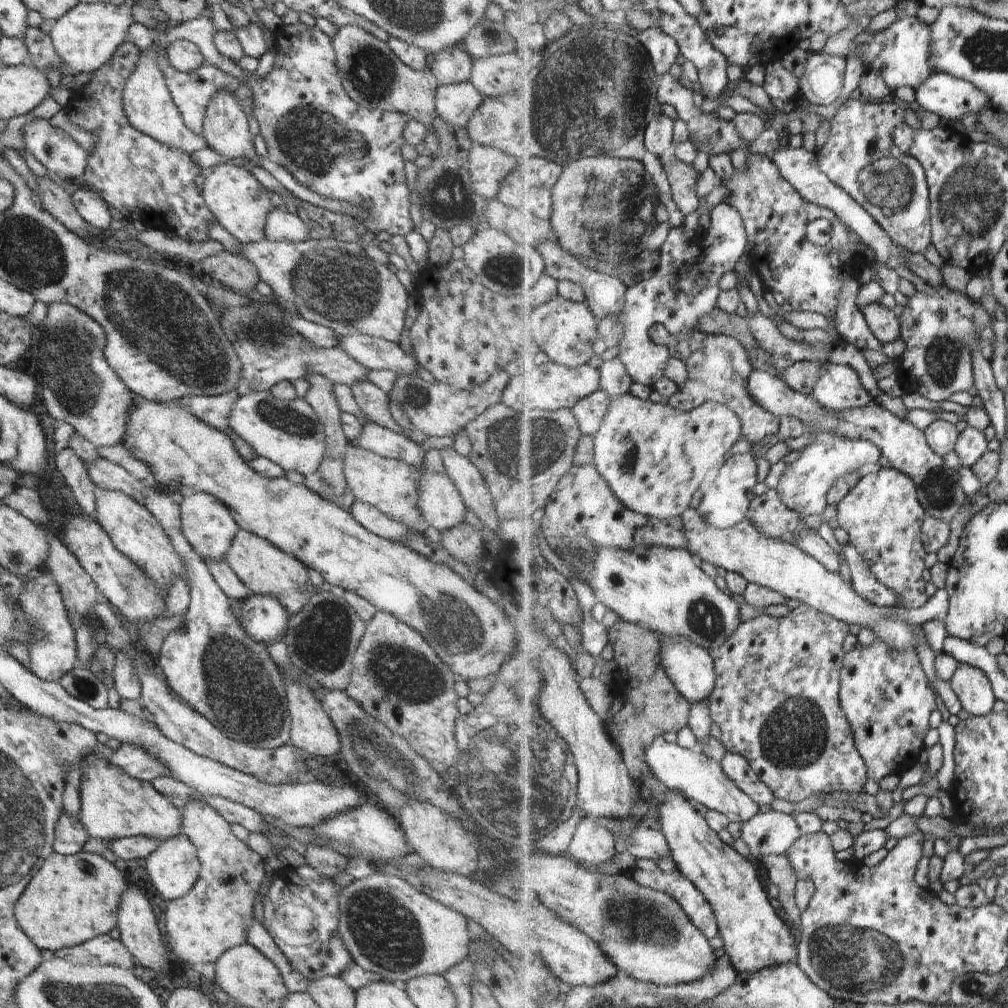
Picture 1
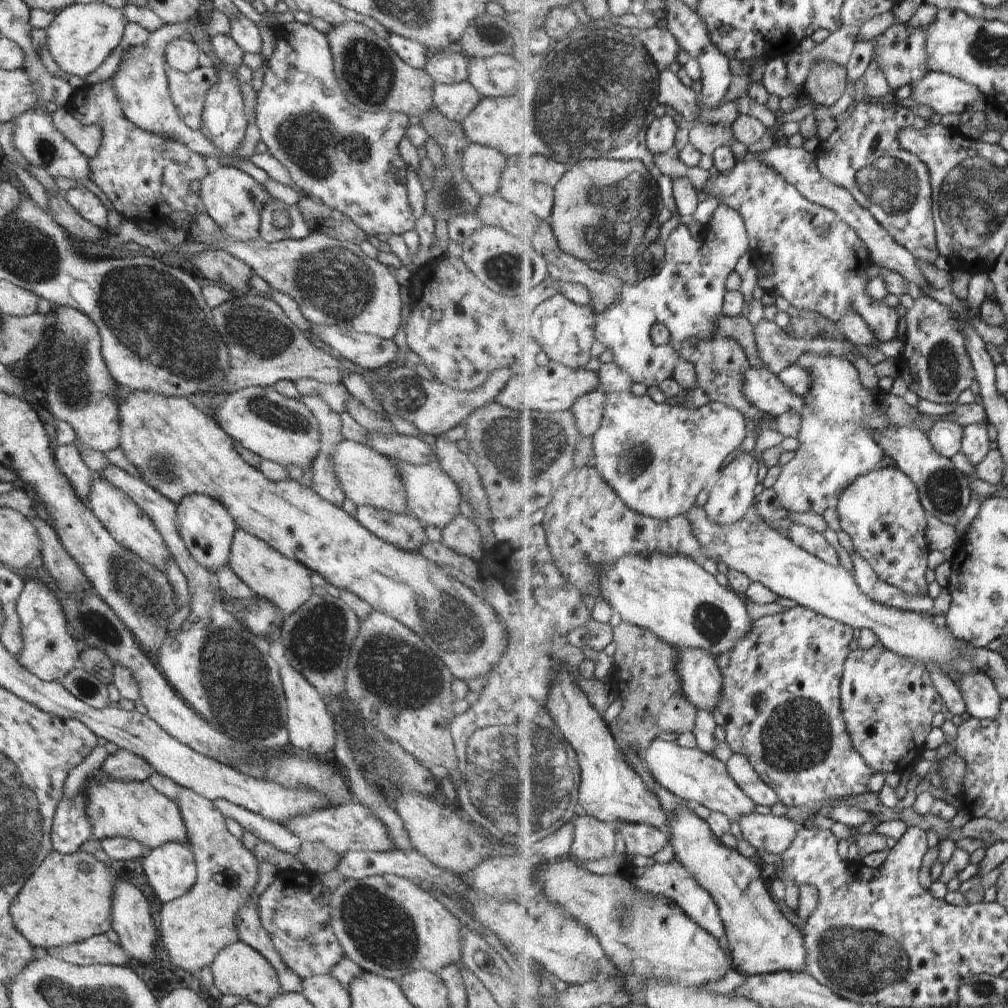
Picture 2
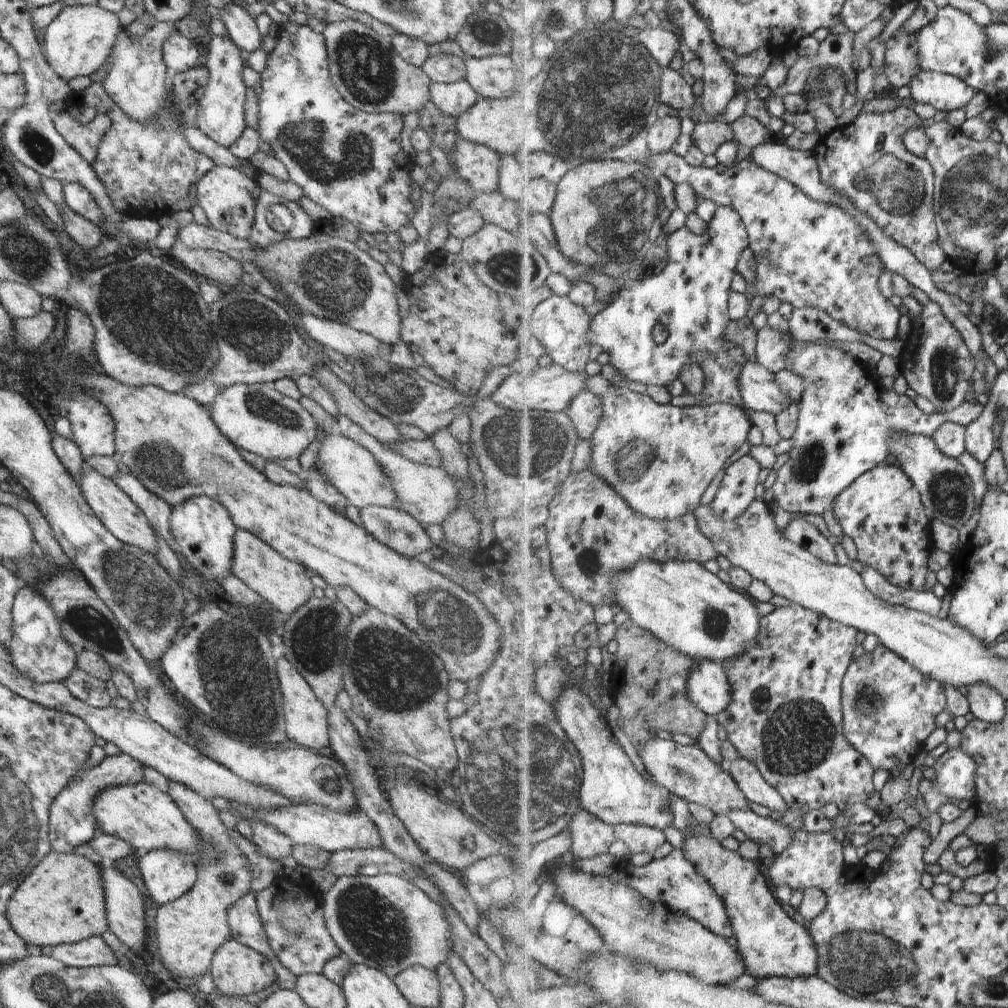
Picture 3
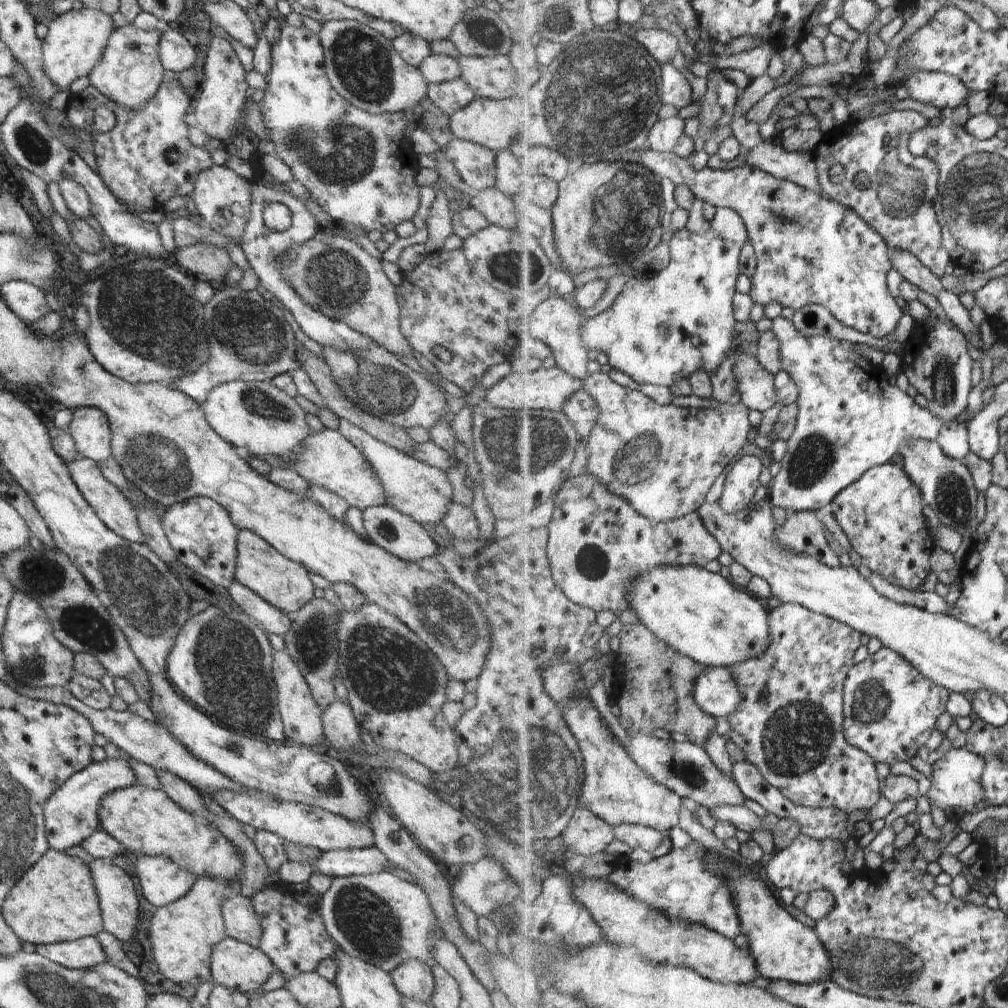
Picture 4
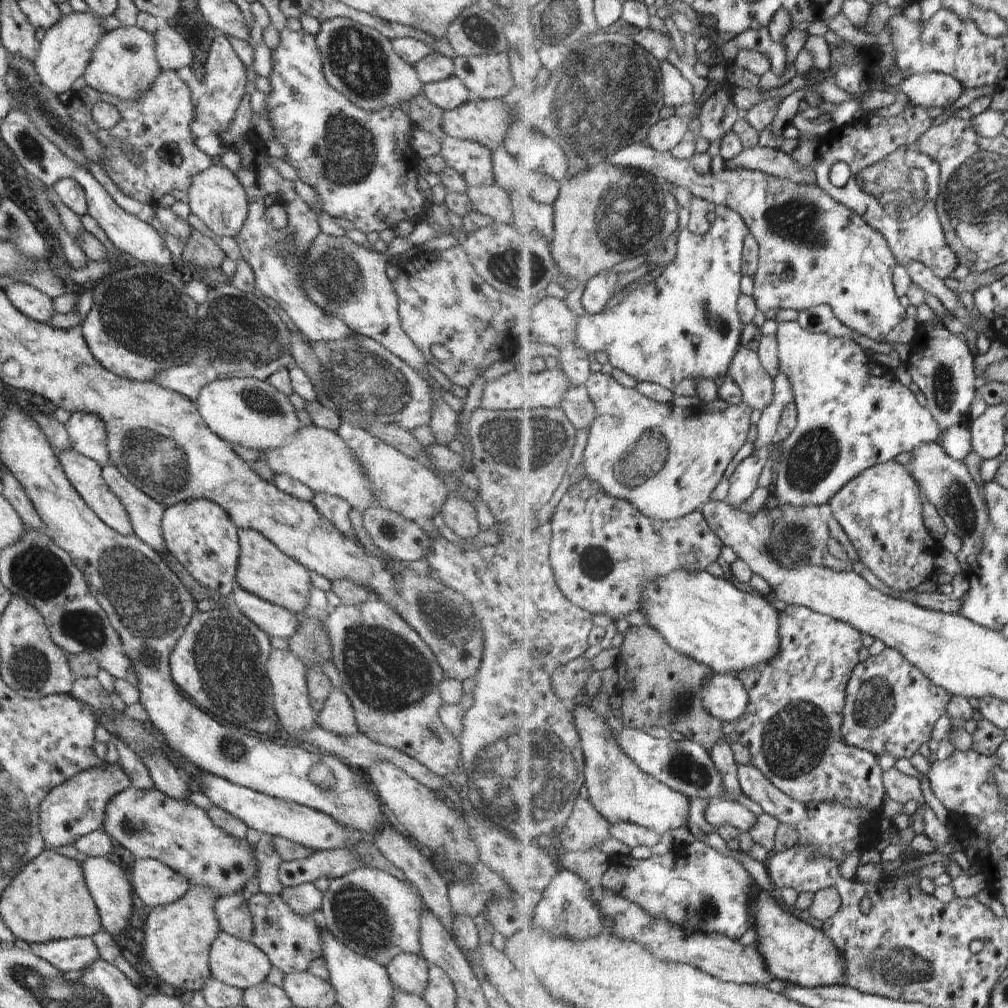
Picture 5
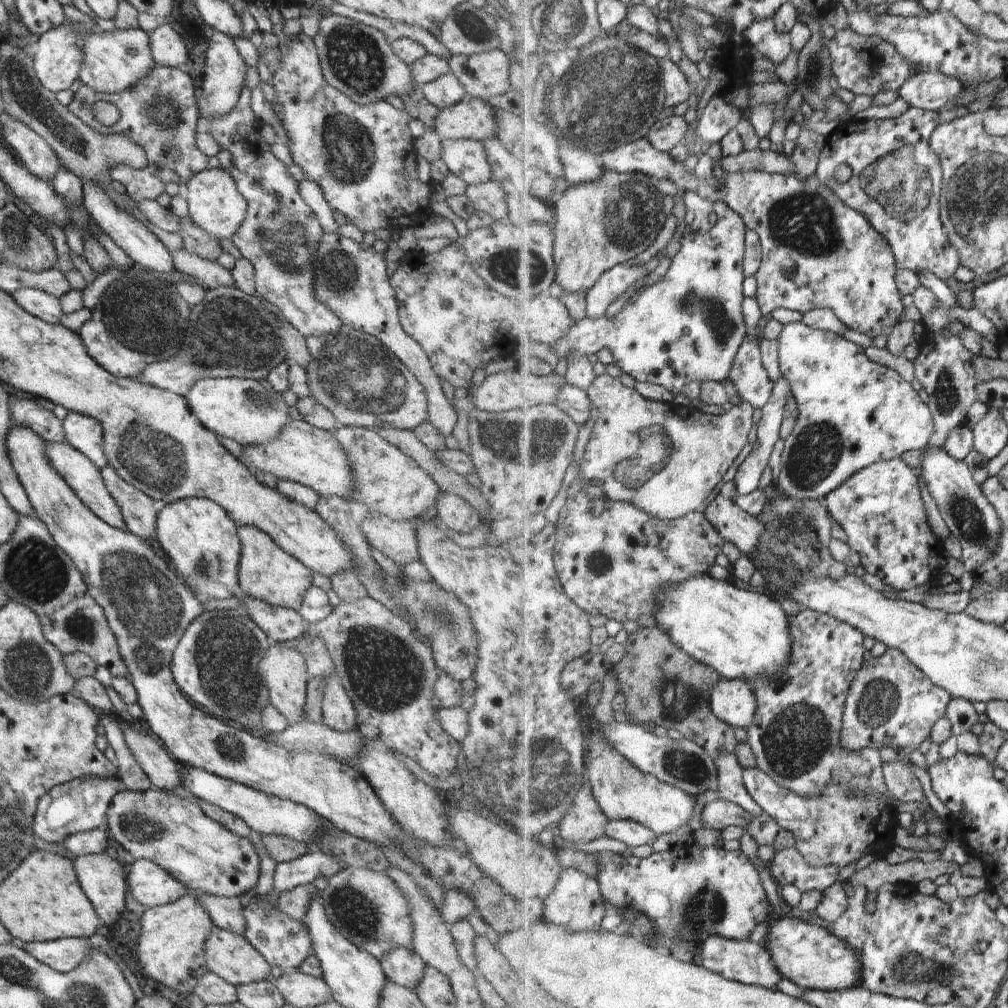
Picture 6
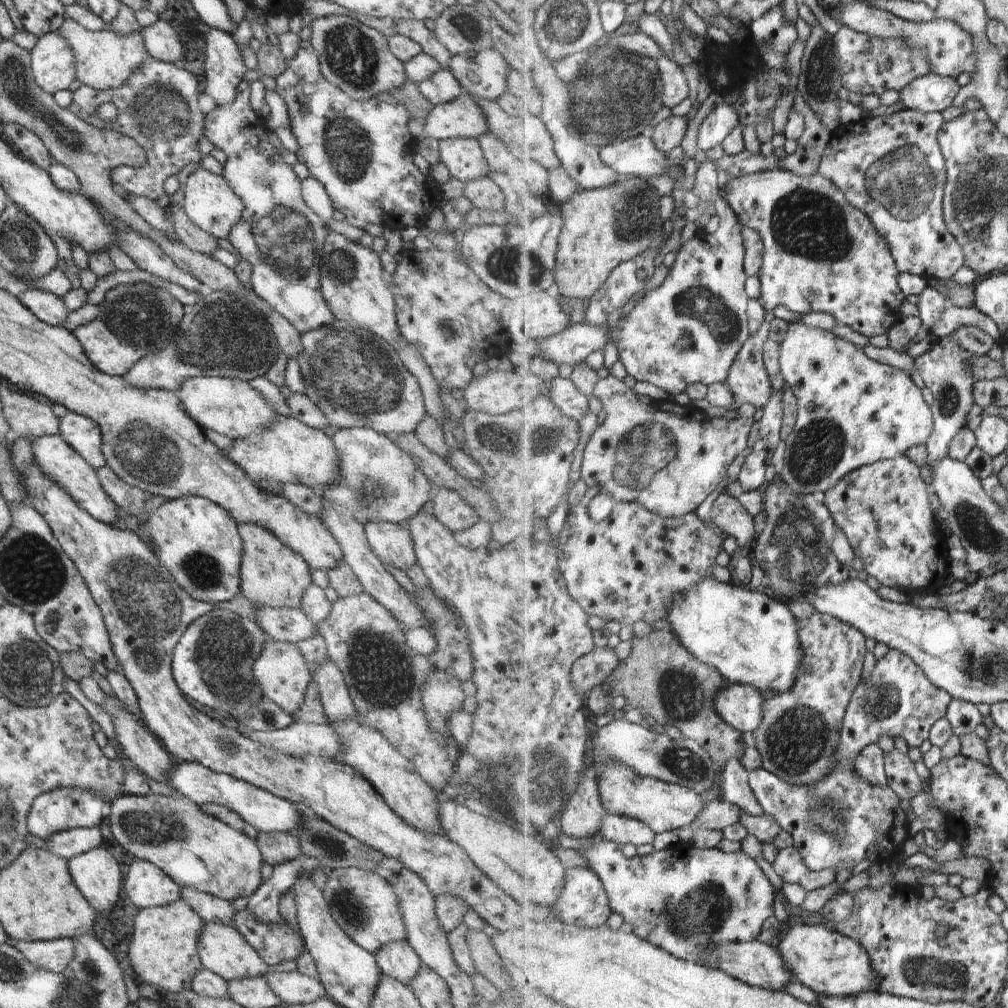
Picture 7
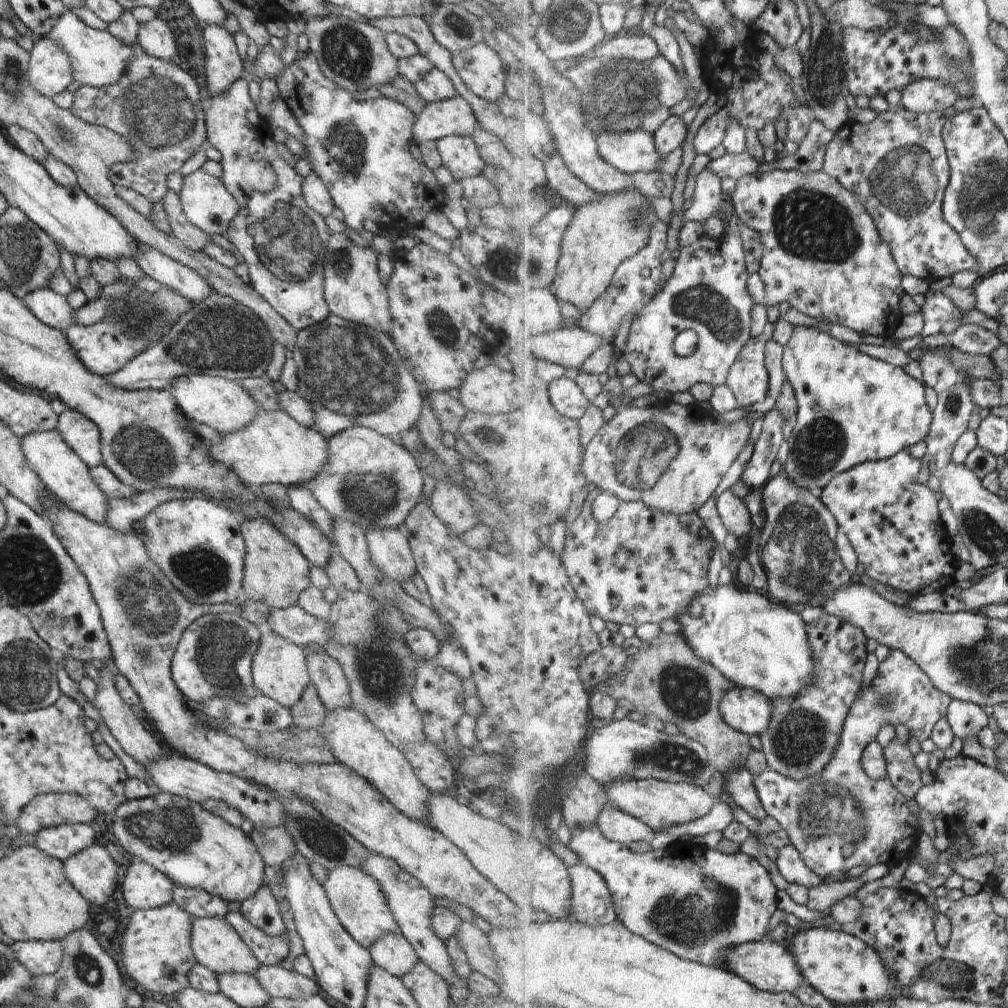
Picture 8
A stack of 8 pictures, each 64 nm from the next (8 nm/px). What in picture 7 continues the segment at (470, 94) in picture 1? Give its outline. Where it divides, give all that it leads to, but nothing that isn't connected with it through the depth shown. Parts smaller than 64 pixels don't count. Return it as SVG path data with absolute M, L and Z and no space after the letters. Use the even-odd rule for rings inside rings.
M446 69L438 70L428 80L420 82L418 90L432 105L447 104L464 93L455 77Z

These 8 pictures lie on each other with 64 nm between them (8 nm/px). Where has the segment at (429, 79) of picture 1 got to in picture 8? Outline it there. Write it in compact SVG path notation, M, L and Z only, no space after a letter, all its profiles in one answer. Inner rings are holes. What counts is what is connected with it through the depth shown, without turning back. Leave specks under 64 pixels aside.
M326 15L306 21L304 33L308 36L309 50L315 54L324 76L347 90L354 98L357 92L389 85L400 74L398 59L392 56L384 34L366 20L348 19L345 15Z

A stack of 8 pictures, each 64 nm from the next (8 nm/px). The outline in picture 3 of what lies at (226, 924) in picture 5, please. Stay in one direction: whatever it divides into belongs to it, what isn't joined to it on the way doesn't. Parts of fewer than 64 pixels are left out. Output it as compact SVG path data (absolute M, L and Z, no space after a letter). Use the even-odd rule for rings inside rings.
M246 893L230 907L227 912L227 921L231 930L231 938L266 955L275 970L279 988L294 991L297 976L282 966L273 948L269 945L266 931L259 917L255 893Z

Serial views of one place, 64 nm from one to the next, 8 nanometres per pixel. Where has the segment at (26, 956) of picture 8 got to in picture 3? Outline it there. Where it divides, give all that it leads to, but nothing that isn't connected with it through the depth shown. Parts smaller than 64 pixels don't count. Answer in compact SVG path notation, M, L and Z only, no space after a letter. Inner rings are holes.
M91 936L72 944L61 944L55 947L42 947L44 955L59 960L69 967L95 967L118 965L119 958L101 936Z

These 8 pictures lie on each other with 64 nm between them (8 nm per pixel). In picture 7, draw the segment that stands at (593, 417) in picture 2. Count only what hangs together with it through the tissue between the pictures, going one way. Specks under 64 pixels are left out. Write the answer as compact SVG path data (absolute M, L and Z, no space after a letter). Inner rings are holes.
M556 377L551 381L552 400L569 416L581 421L590 413L590 397L574 381Z

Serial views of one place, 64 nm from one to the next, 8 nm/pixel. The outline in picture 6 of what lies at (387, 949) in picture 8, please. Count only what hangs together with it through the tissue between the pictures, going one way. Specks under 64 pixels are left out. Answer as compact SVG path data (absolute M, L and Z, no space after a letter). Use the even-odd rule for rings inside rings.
M396 947L380 961L387 980L414 991L424 976L427 965L420 955L404 947Z

